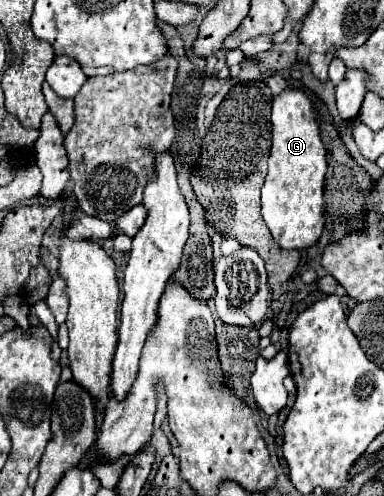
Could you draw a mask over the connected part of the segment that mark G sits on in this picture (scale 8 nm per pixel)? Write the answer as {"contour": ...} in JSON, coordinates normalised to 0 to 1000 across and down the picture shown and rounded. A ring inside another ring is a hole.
{"contour":[[[740,179],[708,204],[708,300],[698,317],[698,353],[682,373],[682,438],[719,490],[734,502],[792,502],[828,486],[844,462],[844,353],[854,341],[849,300],[833,276],[818,208],[786,179]]]}

